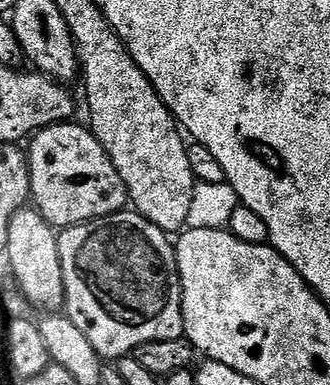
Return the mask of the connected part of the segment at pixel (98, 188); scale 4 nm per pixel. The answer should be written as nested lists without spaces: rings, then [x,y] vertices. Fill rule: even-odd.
[[[85,124],[53,125],[37,130],[29,138],[30,196],[33,208],[55,230],[61,231],[92,219],[121,213],[128,198],[120,171],[112,167],[112,159]]]

